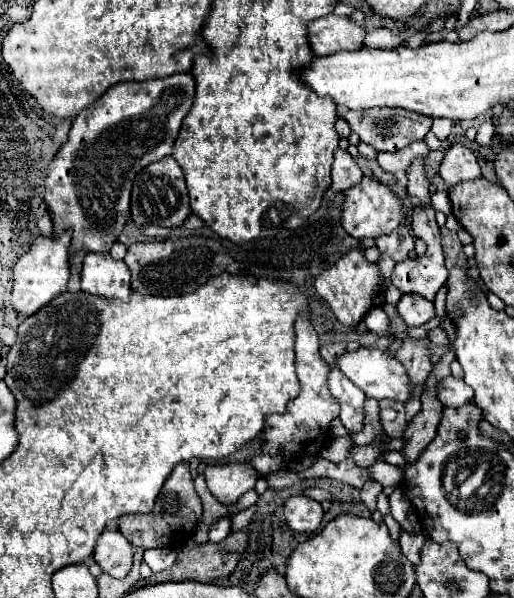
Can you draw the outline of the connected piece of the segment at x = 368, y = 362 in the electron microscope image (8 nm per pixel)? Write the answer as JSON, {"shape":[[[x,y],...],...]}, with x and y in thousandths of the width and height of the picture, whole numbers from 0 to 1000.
{"shape":[[[698,580],[691,587],[675,587],[656,600],[656,614],[671,624],[675,634],[683,634],[714,664],[726,667],[768,667],[768,671],[792,671],[800,664],[796,634],[788,627],[784,610],[772,610],[772,604],[753,594],[741,584],[718,584]]]}

